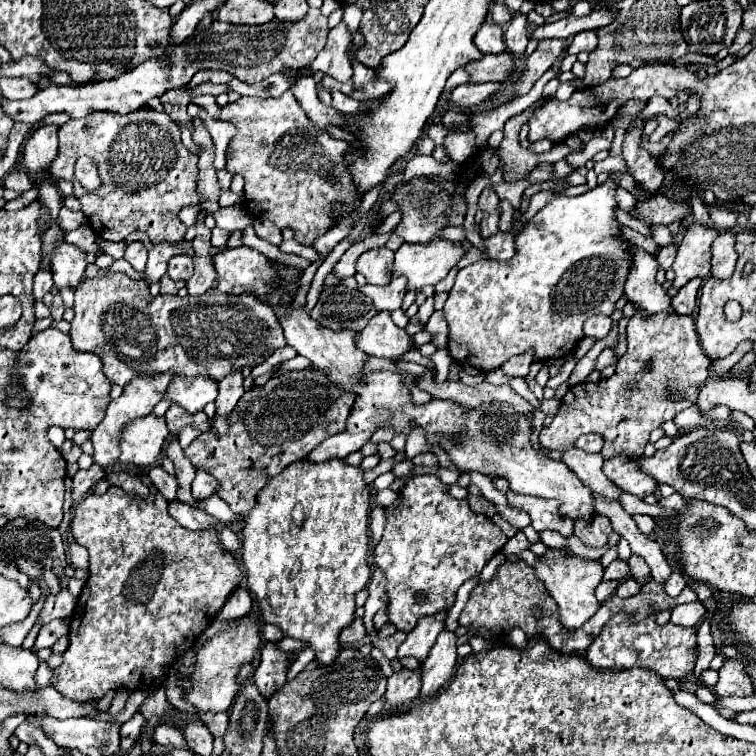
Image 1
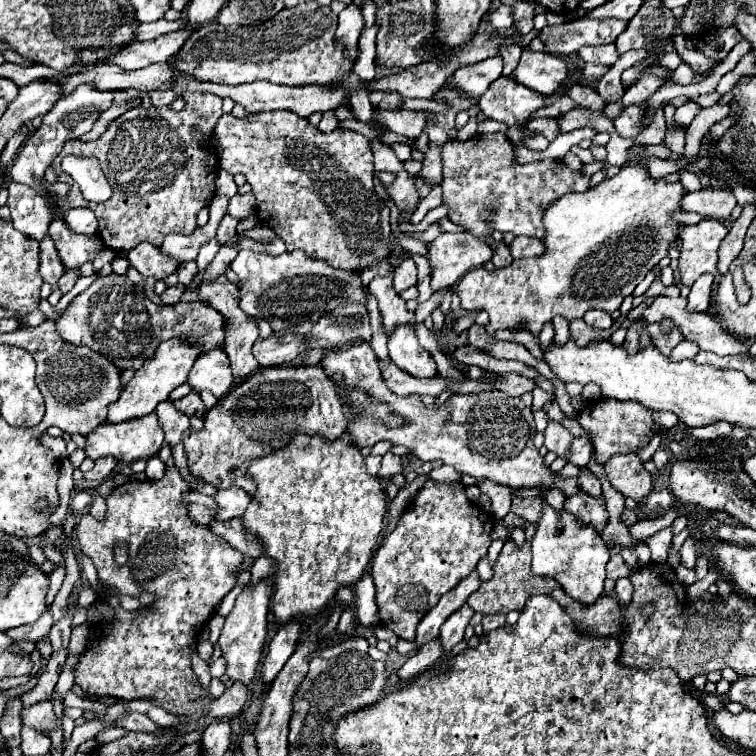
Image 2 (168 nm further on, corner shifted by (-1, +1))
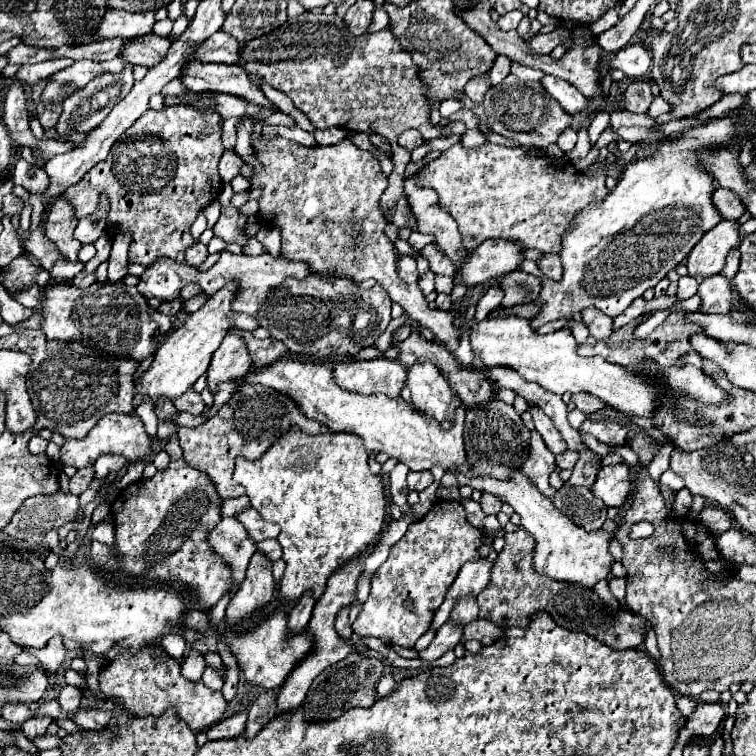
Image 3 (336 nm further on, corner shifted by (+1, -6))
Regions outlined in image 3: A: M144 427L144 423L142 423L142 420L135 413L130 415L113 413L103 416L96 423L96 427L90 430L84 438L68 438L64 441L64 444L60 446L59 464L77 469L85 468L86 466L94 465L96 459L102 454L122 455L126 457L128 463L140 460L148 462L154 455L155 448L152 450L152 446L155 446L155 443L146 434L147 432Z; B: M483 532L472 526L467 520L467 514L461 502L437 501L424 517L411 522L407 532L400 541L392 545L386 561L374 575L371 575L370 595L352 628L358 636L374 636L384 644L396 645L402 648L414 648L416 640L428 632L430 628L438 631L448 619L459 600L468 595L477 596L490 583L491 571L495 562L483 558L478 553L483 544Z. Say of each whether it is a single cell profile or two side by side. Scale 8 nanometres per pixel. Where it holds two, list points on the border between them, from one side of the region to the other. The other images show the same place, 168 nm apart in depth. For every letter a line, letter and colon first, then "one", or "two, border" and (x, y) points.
A: one
B: two, border (481, 557), (470, 559), (457, 571), (433, 614), (431, 627)

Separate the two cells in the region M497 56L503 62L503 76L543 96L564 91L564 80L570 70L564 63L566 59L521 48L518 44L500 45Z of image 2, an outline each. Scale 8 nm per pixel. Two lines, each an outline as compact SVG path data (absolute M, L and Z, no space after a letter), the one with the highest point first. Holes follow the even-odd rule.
M503 44L498 47L497 56L503 62L503 76L511 75L518 65L523 48L518 44Z
M523 48L516 69L507 78L520 82L543 96L562 93L566 74L570 70L564 62L567 62L566 59L546 52Z

